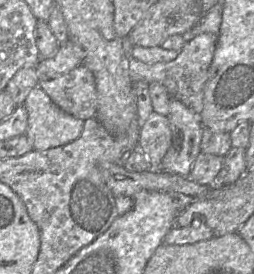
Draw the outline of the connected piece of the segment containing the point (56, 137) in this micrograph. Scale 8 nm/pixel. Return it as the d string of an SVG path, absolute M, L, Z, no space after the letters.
M39 86L29 92L22 106L28 113L25 135L34 150L65 145L82 133L84 120L60 109Z

